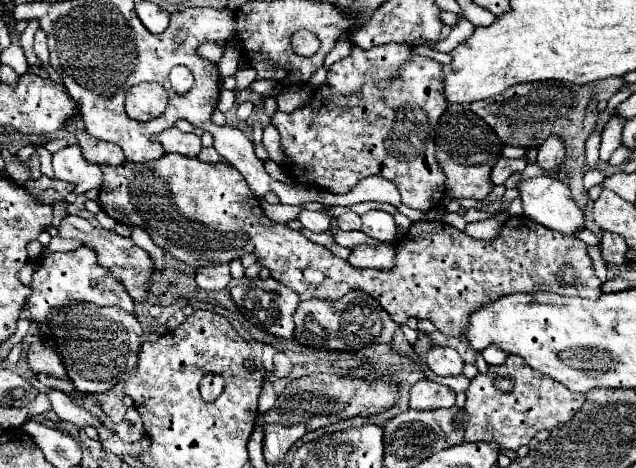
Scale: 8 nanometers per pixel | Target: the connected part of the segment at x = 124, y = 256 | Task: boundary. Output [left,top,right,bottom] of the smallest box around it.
[57,213,153,301]

